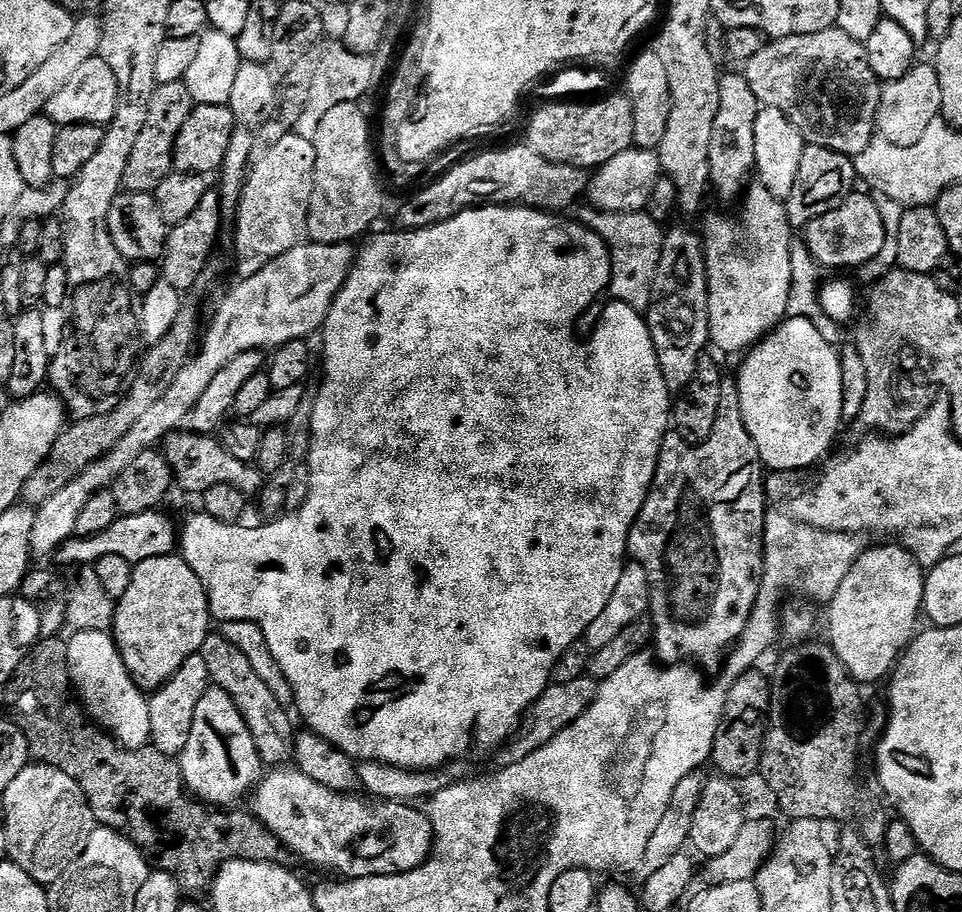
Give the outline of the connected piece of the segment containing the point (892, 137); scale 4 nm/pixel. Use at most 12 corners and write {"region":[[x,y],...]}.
{"region":[[935,63],[880,90],[879,139],[914,146],[941,119]]}

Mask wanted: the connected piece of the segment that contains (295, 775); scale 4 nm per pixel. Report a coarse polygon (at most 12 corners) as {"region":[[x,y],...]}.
{"region":[[276,766],[251,811],[293,857],[361,880],[420,868],[427,811]]}

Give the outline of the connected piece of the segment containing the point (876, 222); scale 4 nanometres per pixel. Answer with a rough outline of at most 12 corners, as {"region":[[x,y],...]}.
{"region":[[871,195],[847,196],[809,222],[816,263],[854,268],[887,231]]}

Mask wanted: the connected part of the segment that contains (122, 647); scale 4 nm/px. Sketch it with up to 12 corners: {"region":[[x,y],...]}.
{"region":[[179,554],[146,558],[111,635],[145,694],[197,655],[213,623]]}

